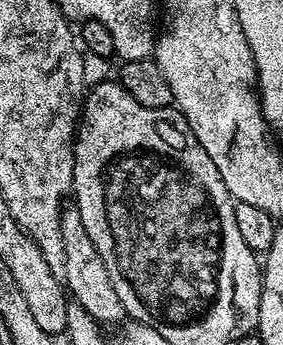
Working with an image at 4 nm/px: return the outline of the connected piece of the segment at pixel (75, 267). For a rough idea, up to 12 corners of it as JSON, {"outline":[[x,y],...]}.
{"outline":[[77,207],[63,208],[64,285],[100,326],[127,316]]}

